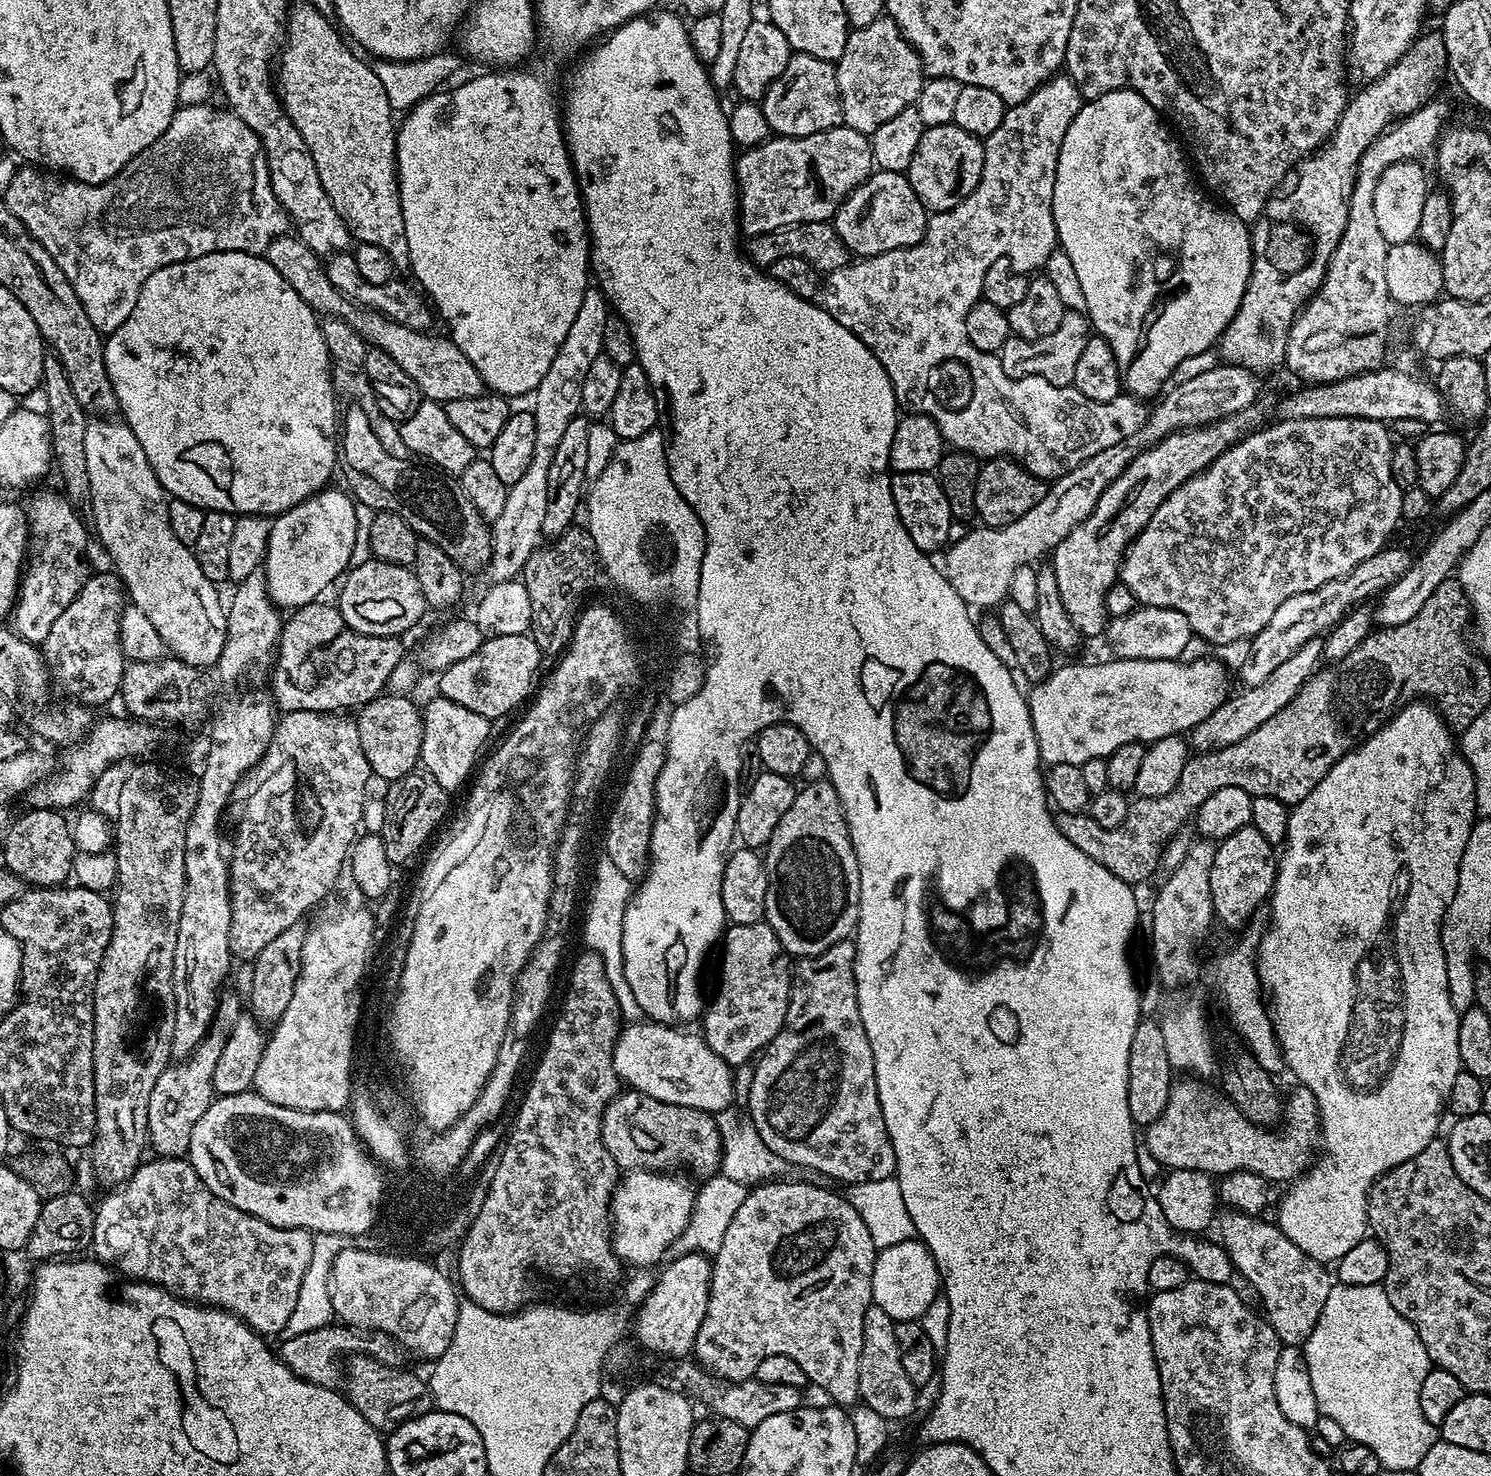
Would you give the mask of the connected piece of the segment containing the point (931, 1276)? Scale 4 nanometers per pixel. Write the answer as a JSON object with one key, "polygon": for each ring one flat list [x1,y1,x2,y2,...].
{"polygon":[[913,1238,877,1251,872,1279,872,1302,875,1307,886,1310,892,1320,919,1320,922,1314,926,1314,930,1302,934,1302,941,1292,940,1271,932,1251,923,1240]]}

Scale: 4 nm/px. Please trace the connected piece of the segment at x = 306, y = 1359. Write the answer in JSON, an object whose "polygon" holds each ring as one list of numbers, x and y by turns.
{"polygon":[[333,1322,327,1324,324,1328,319,1328,316,1332,310,1334,300,1334,292,1337,287,1337,281,1348,278,1348,278,1355,284,1364,294,1371,294,1374,302,1378,306,1382,314,1382,323,1388,331,1388,337,1382,336,1379,341,1379,342,1365,345,1363,347,1357,357,1354,365,1356,375,1356,377,1360,387,1361,388,1355,391,1354,392,1348,394,1349,394,1341,391,1336,383,1334,365,1334,363,1331,349,1328,340,1322]]}

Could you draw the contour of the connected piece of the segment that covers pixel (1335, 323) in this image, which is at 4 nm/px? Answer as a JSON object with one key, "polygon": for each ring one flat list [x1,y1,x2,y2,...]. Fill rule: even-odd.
{"polygon":[[1433,98,1428,103,1423,104,1417,112,1411,112,1402,120,1397,120,1392,127,1388,128,1380,135,1378,139,1372,143,1366,150,1366,154,1362,154,1360,165,1356,171,1356,181,1352,187,1352,197,1348,203,1348,221,1346,222,1344,233,1335,241,1336,252,1332,255,1332,261,1328,263,1328,269,1324,275,1324,281,1321,282,1319,290,1312,295,1312,299,1301,307,1293,325,1292,331,1288,333,1288,351,1286,353,1286,368,1289,368,1296,376,1301,376,1304,382,1313,382,1315,384,1334,384,1337,380,1344,380,1348,376,1356,376,1360,372,1373,372,1375,368,1381,367,1385,363,1384,351,1388,348,1388,308,1390,309,1390,301,1388,291,1386,290,1386,254,1388,253,1389,237,1383,236,1378,230,1377,217,1374,215,1374,190,1375,184,1378,182,1387,167,1394,166,1400,160,1413,160,1420,158,1423,152,1431,153,1437,147,1438,141,1442,135,1442,129,1445,127,1444,118,1448,114,1448,104,1441,98],[1304,328,1316,328,1313,332,1308,332,1304,336]]}

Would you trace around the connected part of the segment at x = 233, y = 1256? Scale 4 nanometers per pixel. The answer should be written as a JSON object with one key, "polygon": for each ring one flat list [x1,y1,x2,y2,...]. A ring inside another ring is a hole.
{"polygon":[[187,1159,150,1160,141,1163,126,1183,113,1187,112,1193,95,1205,91,1255,129,1281,158,1284,182,1300,232,1312,265,1338,283,1333,294,1306,298,1306,298,1292,312,1257,313,1233,305,1228,270,1226,257,1216,230,1214,215,1194,202,1190]]}

